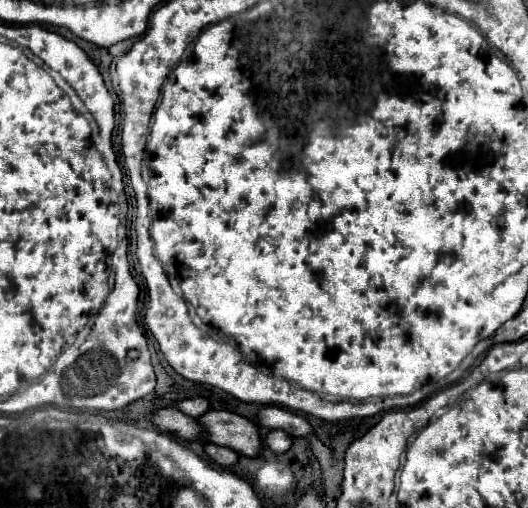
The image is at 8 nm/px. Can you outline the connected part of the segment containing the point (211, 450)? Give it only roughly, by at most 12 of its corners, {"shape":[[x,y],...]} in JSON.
{"shape":[[204,444],[212,462],[230,468],[238,462],[238,454],[230,448]]}

